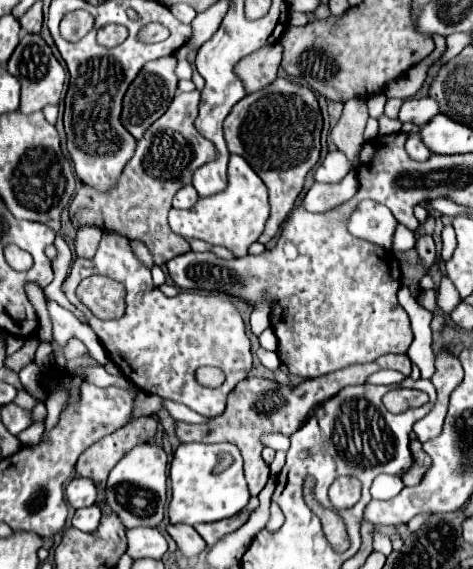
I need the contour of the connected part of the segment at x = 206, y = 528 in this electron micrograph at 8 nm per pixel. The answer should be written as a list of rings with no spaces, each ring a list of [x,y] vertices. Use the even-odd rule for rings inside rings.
[[[253,497],[253,499],[249,501],[249,505],[247,505],[241,513],[237,513],[235,517],[225,519],[225,521],[217,521],[217,523],[201,523],[201,525],[195,525],[195,529],[201,531],[201,537],[203,537],[203,539],[207,541],[207,545],[211,547],[211,545],[215,545],[219,539],[223,539],[225,535],[237,531],[237,529],[249,519],[249,515],[251,515],[257,507],[259,507],[259,501]]]

